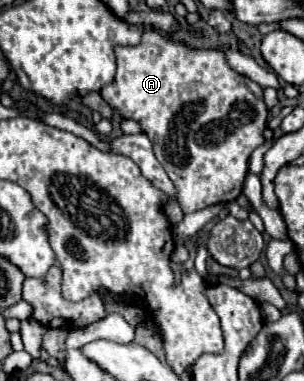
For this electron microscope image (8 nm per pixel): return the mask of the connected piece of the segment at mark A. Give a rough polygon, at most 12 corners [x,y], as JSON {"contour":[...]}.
{"contour":[[145,31],[101,97],[183,213],[241,195],[263,89],[219,49]]}

